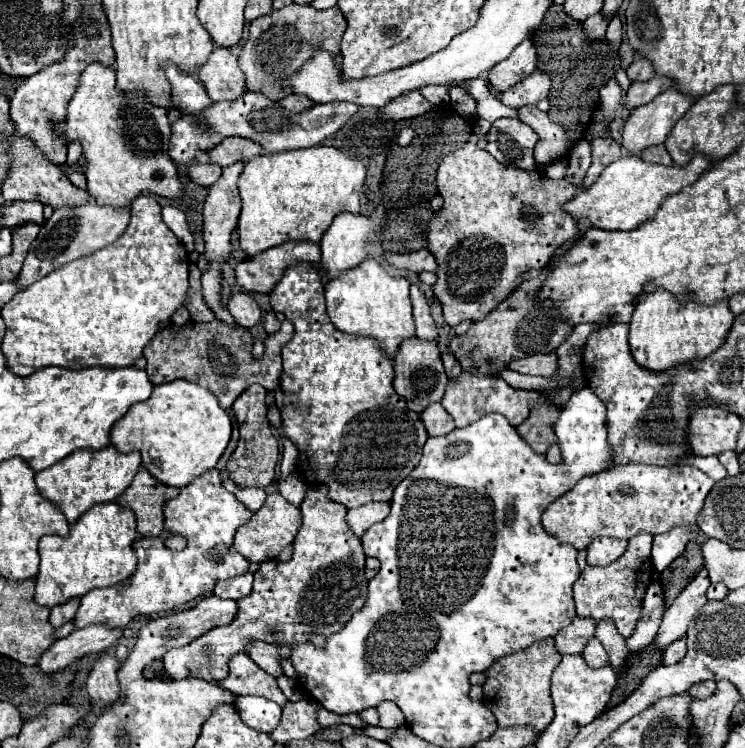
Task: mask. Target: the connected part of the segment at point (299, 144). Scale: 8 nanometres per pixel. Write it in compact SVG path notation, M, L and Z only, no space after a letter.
M244 90L244 94L236 102L216 102L208 110L204 110L204 116L200 116L200 124L196 124L196 120L192 120L190 116L182 116L176 122L172 122L168 156L170 160L174 160L174 164L192 164L196 160L198 150L208 152L230 136L248 138L260 144L266 154L310 148L320 144L324 138L334 136L356 110L358 106L350 102L330 102L330 104L314 104L302 114L294 114L262 94L252 94Z

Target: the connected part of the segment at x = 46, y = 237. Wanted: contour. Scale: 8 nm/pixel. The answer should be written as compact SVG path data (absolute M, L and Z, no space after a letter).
M94 202L78 206L78 208L54 210L52 218L42 224L40 234L32 242L32 248L22 264L22 270L20 270L20 276L16 278L16 284L20 284L20 288L26 288L26 286L38 282L40 278L44 278L46 274L50 274L52 270L72 262L72 260L84 258L84 256L112 244L126 230L128 222L130 222L130 208L114 210L110 206L108 208L98 206Z

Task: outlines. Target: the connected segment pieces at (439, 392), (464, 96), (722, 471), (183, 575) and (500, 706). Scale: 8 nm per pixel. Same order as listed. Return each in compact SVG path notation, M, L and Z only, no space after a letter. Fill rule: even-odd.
M408 338L404 340L404 344L400 346L396 360L394 360L394 390L406 400L408 408L416 414L422 414L424 408L428 408L428 404L440 402L444 392L446 392L446 372L440 360L440 350L438 344L430 342L430 340L418 340L418 338Z
M452 88L450 90L450 102L454 106L454 110L462 116L462 118L472 118L476 116L476 100L462 88Z
M690 456L690 458L684 460L684 464L692 464L692 466L700 468L702 472L706 472L714 480L722 480L726 476L726 468L718 462L718 458L698 458L698 456Z
M216 468L208 470L200 478L192 480L180 494L164 504L164 532L156 538L138 538L134 552L138 556L138 570L128 580L88 592L80 600L80 608L74 616L76 628L86 628L90 624L104 624L108 628L126 628L126 624L138 614L154 614L170 610L198 596L210 594L218 580L234 578L248 572L248 560L232 548L234 534L238 526L248 522L252 512L236 500L232 492L222 486L220 472ZM180 534L186 538L186 548L174 552L164 546L168 536ZM222 546L222 558L208 558L212 548Z
M546 638L534 642L524 652L516 652L496 660L484 674L484 706L496 716L500 728L508 726L530 726L534 732L544 732L544 728L554 718L554 708L550 700L550 678L554 668L560 664L562 656L554 648L554 640Z

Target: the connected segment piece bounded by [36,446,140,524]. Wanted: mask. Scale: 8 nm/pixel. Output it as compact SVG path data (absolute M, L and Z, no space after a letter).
M112 446L102 448L98 452L80 450L72 456L56 462L54 466L36 472L36 486L40 494L56 504L60 512L66 516L68 524L76 524L76 520L94 504L114 502L132 482L134 474L140 468L140 452L122 454Z

